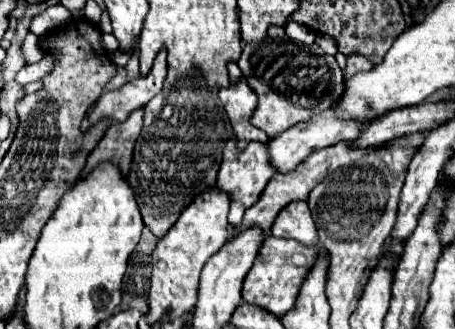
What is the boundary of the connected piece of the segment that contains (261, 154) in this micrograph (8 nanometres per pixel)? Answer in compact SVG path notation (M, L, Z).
M229 139L225 143L223 149L223 161L221 161L221 169L219 169L219 177L217 177L217 189L227 193L231 199L231 211L229 211L229 225L235 229L241 225L243 213L245 209L249 209L251 205L257 203L259 195L263 193L265 185L269 183L269 179L273 177L273 167L267 161L267 145L257 145L257 143L249 143L243 151L237 149L237 143L233 139Z

